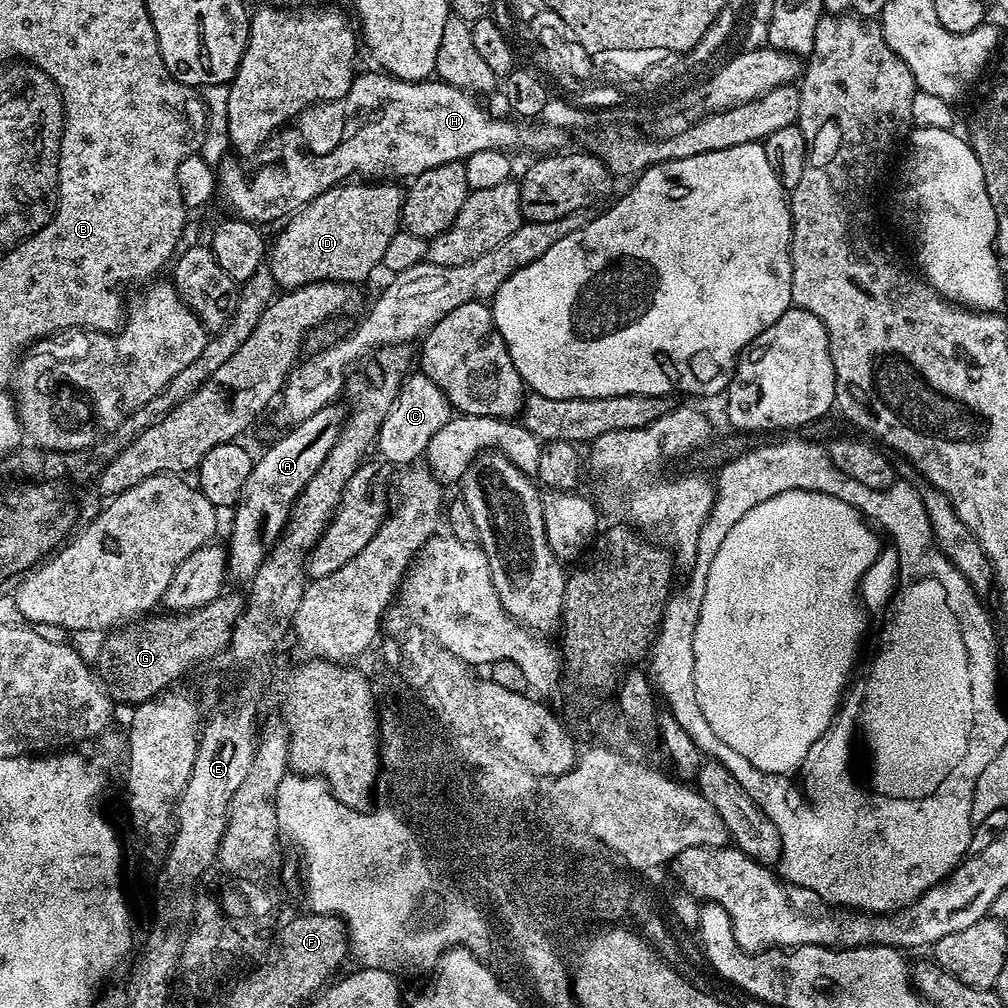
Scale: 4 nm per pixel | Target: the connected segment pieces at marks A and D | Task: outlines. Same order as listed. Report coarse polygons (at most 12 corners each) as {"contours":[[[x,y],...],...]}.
{"contours":[[[345,411],[293,423],[253,463],[227,575],[251,581],[336,444]],[[345,182],[270,248],[281,289],[361,282],[402,224],[396,182]]]}

